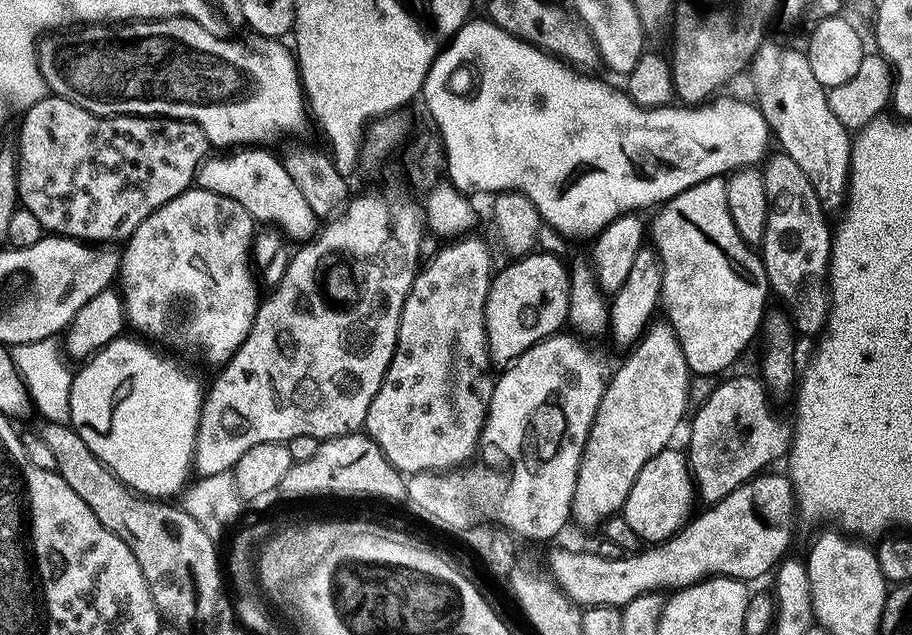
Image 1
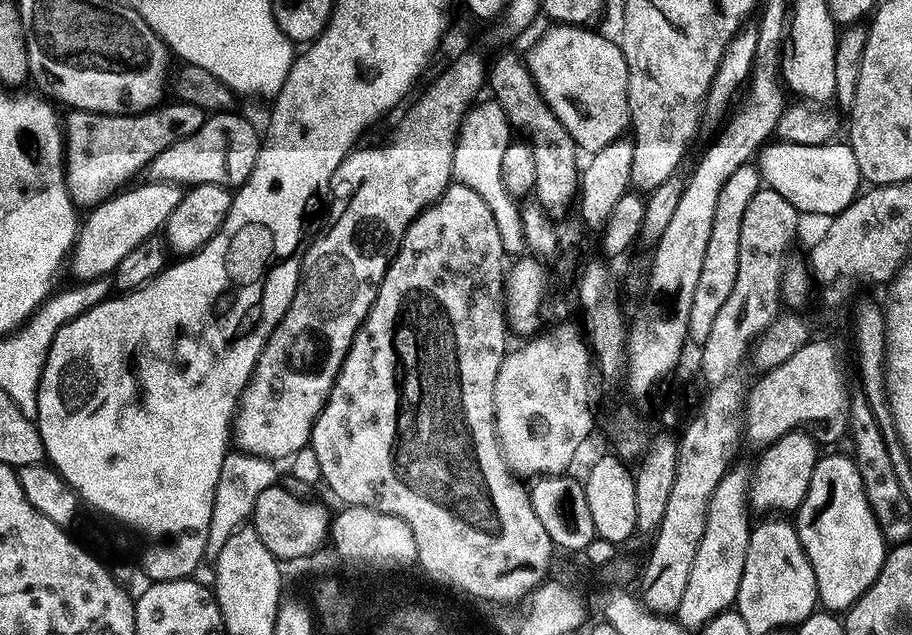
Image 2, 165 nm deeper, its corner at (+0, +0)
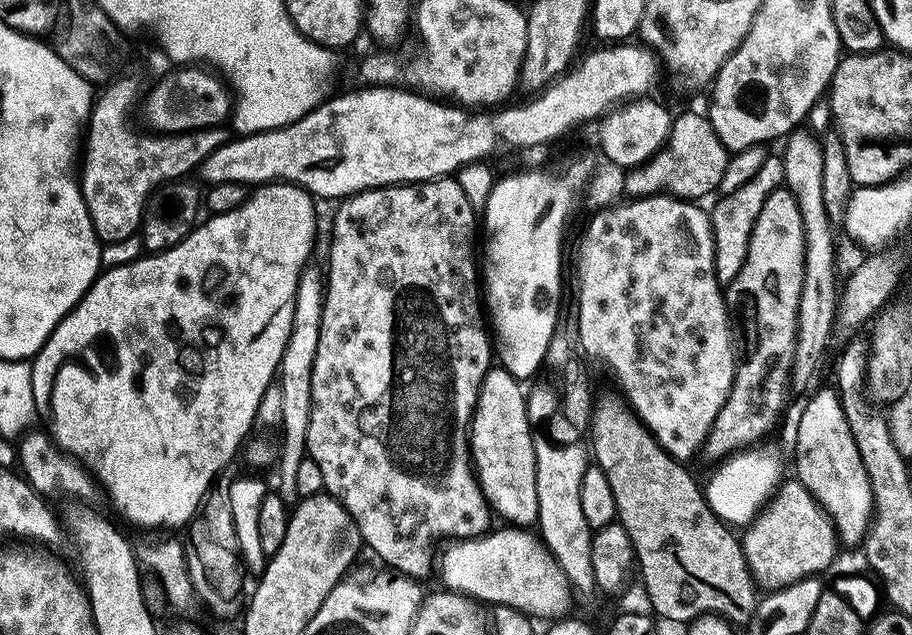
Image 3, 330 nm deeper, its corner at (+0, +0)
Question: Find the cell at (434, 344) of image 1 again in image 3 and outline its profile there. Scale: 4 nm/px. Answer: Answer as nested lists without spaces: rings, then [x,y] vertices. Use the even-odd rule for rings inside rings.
[[[445,178],[442,180],[432,180],[428,184],[413,184],[411,186],[397,186],[395,188],[370,188],[366,192],[359,192],[356,196],[349,196],[347,200],[339,205],[336,212],[336,221],[332,224],[332,253],[328,256],[328,268],[326,267],[326,295],[324,298],[324,309],[321,314],[321,338],[318,342],[317,360],[313,366],[313,392],[312,392],[312,413],[310,414],[310,426],[308,434],[307,455],[322,470],[322,478],[327,494],[332,496],[349,512],[353,522],[357,524],[361,532],[363,543],[369,548],[372,547],[382,559],[385,560],[389,569],[395,570],[401,576],[407,576],[417,582],[424,582],[428,576],[428,571],[433,571],[434,556],[432,560],[432,540],[440,540],[445,536],[445,541],[455,542],[458,540],[478,540],[489,535],[493,531],[494,513],[488,506],[488,499],[484,496],[484,491],[480,488],[480,482],[476,478],[476,470],[472,463],[470,451],[470,433],[472,430],[472,420],[476,417],[476,407],[480,391],[484,385],[484,379],[494,367],[494,340],[490,335],[489,325],[486,323],[486,312],[482,307],[482,272],[478,267],[478,248],[476,252],[476,228],[478,232],[478,213],[466,196],[466,191],[462,190],[456,178]]]

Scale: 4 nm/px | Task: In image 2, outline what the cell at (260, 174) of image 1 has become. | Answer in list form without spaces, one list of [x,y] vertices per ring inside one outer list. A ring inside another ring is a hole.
[[[212,114],[205,119],[202,130],[190,138],[170,146],[146,169],[149,181],[157,184],[179,184],[197,188],[203,184],[239,190],[256,169],[262,143],[261,133],[248,120],[237,114]]]

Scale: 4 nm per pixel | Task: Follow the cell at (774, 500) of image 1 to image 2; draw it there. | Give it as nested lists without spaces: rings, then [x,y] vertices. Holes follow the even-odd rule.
[[[799,430],[786,434],[780,441],[763,453],[760,466],[754,470],[750,508],[753,513],[788,514],[799,513],[806,502],[806,494],[810,490],[810,478],[814,478],[814,470],[822,459],[822,448],[817,437],[811,431]]]

